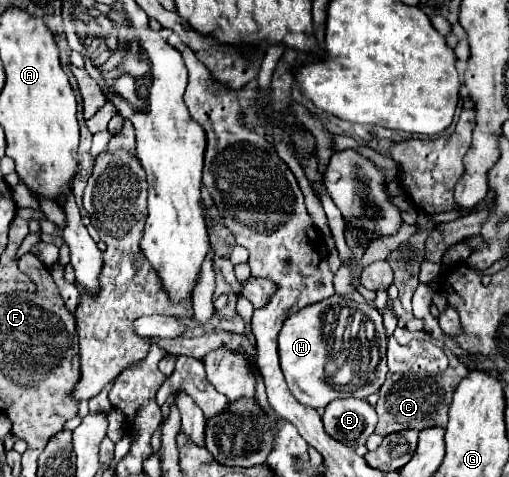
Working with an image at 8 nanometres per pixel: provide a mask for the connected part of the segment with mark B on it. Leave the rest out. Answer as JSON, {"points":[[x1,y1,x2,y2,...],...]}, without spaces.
{"points":[[355,397,335,399,331,401,331,405,325,407,323,423,325,423,325,431,333,439,349,447,355,447,355,445,363,445,367,437,373,433,377,425,377,413,363,399,355,399]]}

